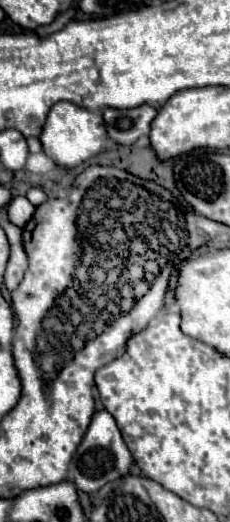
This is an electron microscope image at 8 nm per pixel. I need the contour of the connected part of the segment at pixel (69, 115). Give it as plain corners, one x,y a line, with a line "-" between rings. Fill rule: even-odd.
58,102
52,106
52,110
48,114
40,140
42,140
44,152
50,158
54,158
64,168
74,168
104,150
104,144
108,140
106,122
102,120
102,114
98,114
98,112
80,108
74,102

